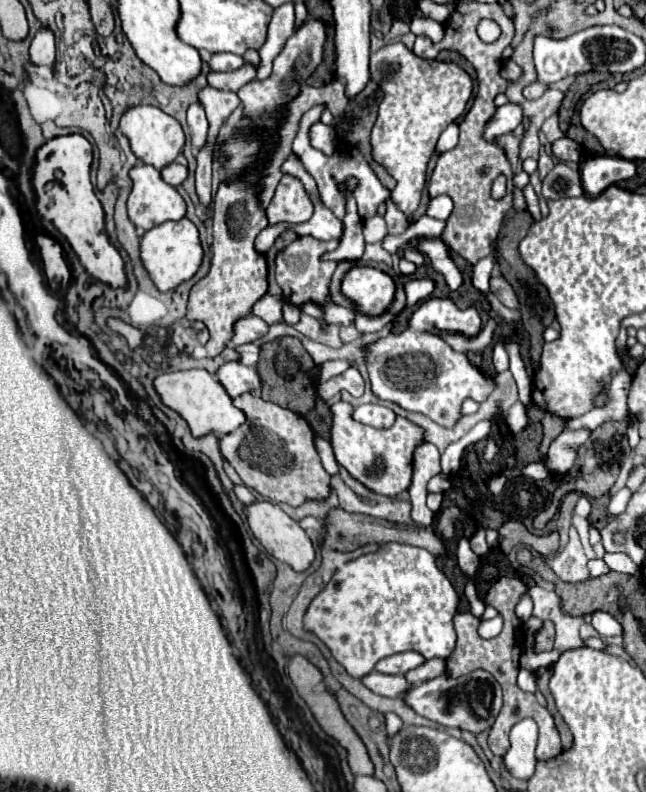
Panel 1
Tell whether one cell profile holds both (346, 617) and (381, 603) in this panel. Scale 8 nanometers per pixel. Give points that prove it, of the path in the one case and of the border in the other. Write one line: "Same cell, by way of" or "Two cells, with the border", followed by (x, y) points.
Same cell, by way of (364, 614)

